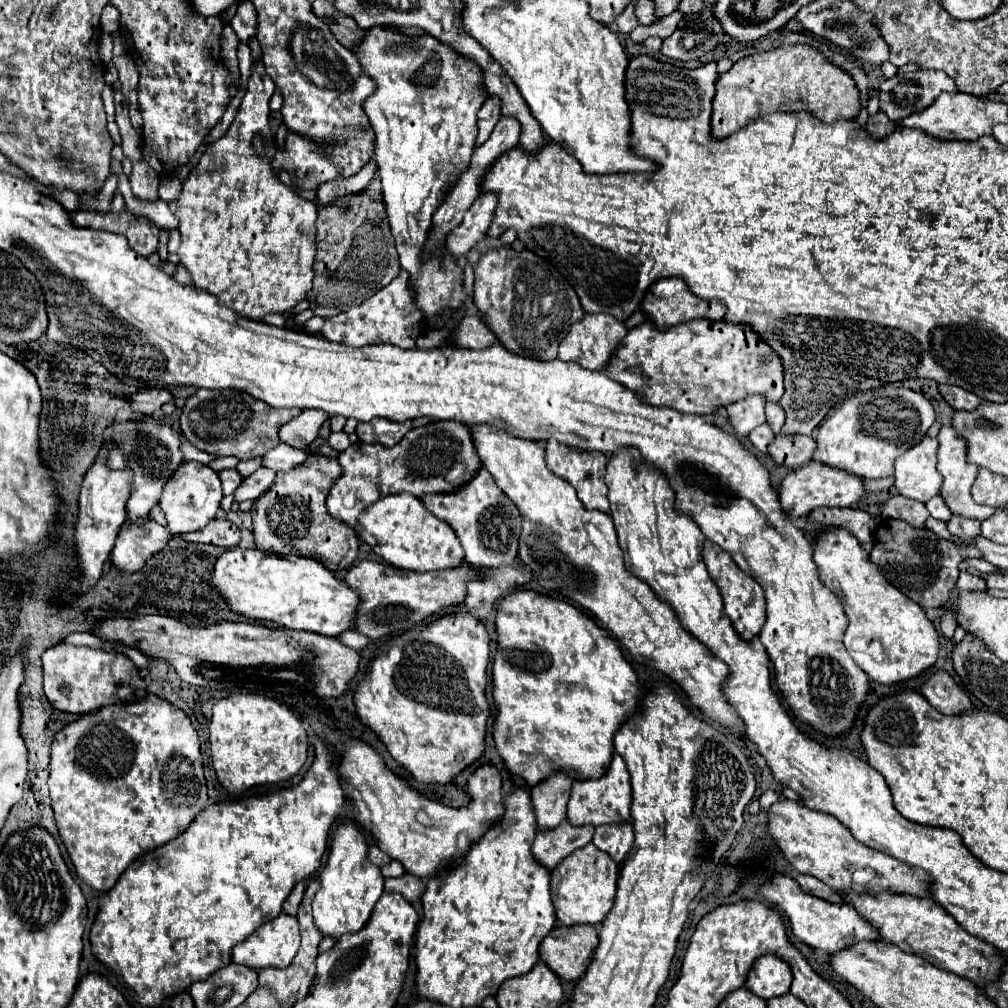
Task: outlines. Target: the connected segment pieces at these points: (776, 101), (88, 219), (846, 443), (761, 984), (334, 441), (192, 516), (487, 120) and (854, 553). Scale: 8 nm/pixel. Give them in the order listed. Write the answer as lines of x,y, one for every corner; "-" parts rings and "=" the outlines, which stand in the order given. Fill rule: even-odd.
784,45
780,49
756,53
740,59
730,71
718,77
710,117
712,137
724,139
746,127
750,121
776,111
808,111
822,123
834,123
840,119
852,121
860,111
860,93
846,71
832,65
810,45
=
74,211
72,221
78,227
94,227
112,233
122,233
130,241
130,247
142,257
150,257
152,253
158,251
160,227
152,225
146,217
134,215
130,211
122,211
122,213
=
878,387
858,393
834,409
814,431
814,461
842,469
864,479
882,479
894,475
898,455
918,445
934,423
934,409
922,393
904,387
=
762,955
750,969
746,989
762,999
786,995
792,985
792,971
786,961
776,955
=
344,431
330,433
330,437
328,437
328,445
330,445
332,449
336,449
336,451
344,451
344,449
350,447
350,439
348,439
348,435
346,435
=
188,441
182,443
182,453
186,453
188,463
182,465
182,469
178,469
178,473
174,473
174,477
166,483
166,489
160,499
160,509
168,519
166,527
172,535
204,529
216,517
220,509
220,499
222,499
222,485
220,485
218,473
214,473
208,465
202,465
202,463
210,463
212,457
208,453
200,453
-
194,461
200,461
200,463
194,463
=
492,95
490,99
486,99
482,109
478,111
478,139
476,139
476,145
482,145
490,137
498,119
500,119
500,105
498,105
498,97
=
842,529
838,533
822,533
822,537
814,541
814,563
818,565
822,583
842,599
850,619
844,647
870,681
896,685
918,677
936,663
940,649
936,627
914,601
880,575
880,569
870,565
868,551
864,551
850,533
842,533

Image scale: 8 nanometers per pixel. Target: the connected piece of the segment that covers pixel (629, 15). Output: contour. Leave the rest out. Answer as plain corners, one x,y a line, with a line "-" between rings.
626,5
626,9
614,19
614,23
610,25
612,31
620,31
620,33
630,33
634,27
638,27
638,21
634,17
634,5

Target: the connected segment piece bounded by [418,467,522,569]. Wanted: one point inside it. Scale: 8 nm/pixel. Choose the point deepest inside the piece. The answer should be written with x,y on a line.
487,524

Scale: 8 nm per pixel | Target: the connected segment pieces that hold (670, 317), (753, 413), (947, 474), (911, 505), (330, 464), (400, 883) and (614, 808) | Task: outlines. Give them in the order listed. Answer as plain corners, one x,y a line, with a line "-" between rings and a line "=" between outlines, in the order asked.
670,277
670,279
658,279
654,285
650,285
650,289
644,295
642,301
642,309
644,313
650,317
650,321
658,327
658,329
668,329
680,323
686,323
690,319
710,319
710,321
720,321
726,315
726,305
722,301
716,299
700,299
696,297
688,285
678,279
678,277
=
758,395
746,397
742,401
736,401
734,405
728,405
726,415
728,415
734,431
738,435
748,435
752,429
762,425
766,421
764,405
766,405
766,401
762,401
762,397
758,397
=
942,427
938,433
938,473
942,475
942,497
946,507
954,513
960,515
964,519
976,519
976,521
984,521
988,517
994,515
994,507
986,507
986,505
978,505
972,501
970,497
970,487
974,483
974,477
978,473
976,465
970,465
966,461
966,445
962,441
962,437
958,437
958,433
954,433
952,427
=
894,495
888,501
882,503
882,513
884,519
902,519
906,523
910,523
912,527
924,527
926,519
930,517
930,513
926,513
926,505
918,503
918,501
910,501
908,497
902,495
=
320,453
286,473
276,473
274,485
252,507
256,549
274,555
312,557
330,571
350,569
358,555
358,537
350,525
334,519
326,509
326,495
340,475
340,463
=
404,873
402,877
386,879
384,889
386,889
388,893
394,893
394,891
396,891
396,893
404,895
410,903
414,903
414,901
424,893
424,881
418,879
418,877
414,877
414,875
=
614,753
614,759
610,763
610,769
600,779
588,779
588,781
574,781
572,795
568,801
568,821
574,827
580,825
606,825
606,823
626,823
630,821
630,803
632,803
632,787
630,787
630,775
628,769

